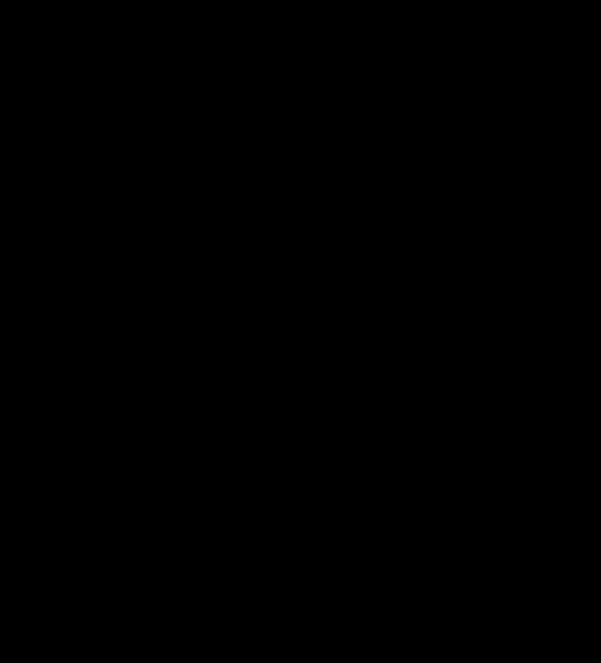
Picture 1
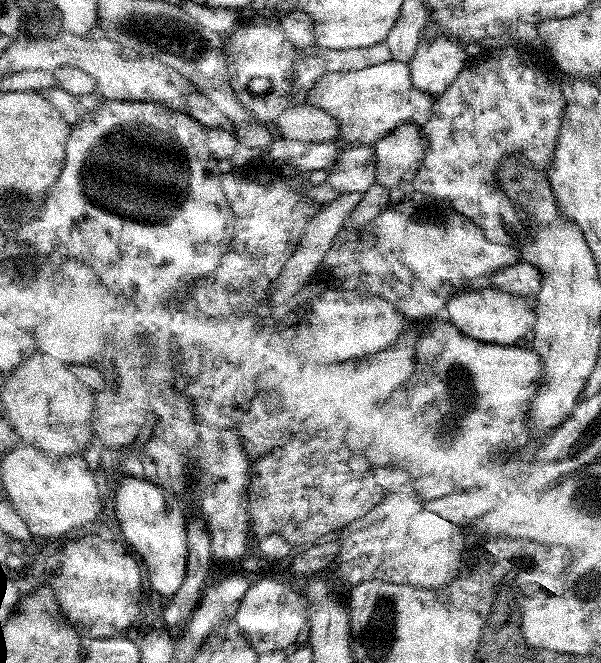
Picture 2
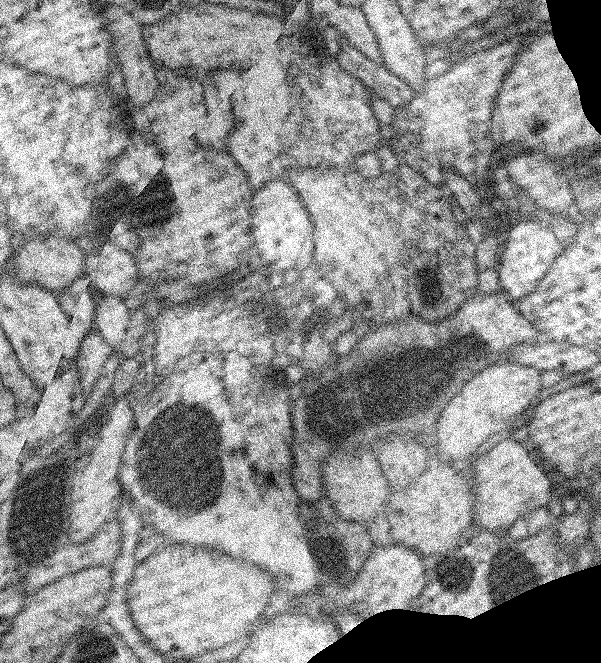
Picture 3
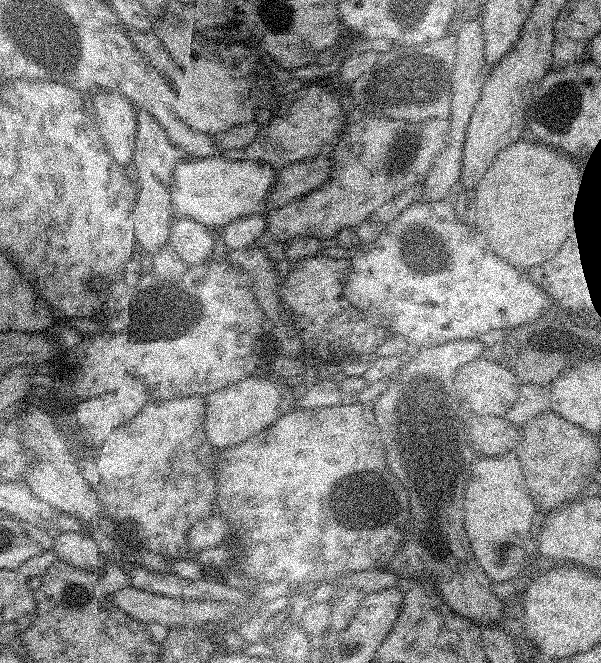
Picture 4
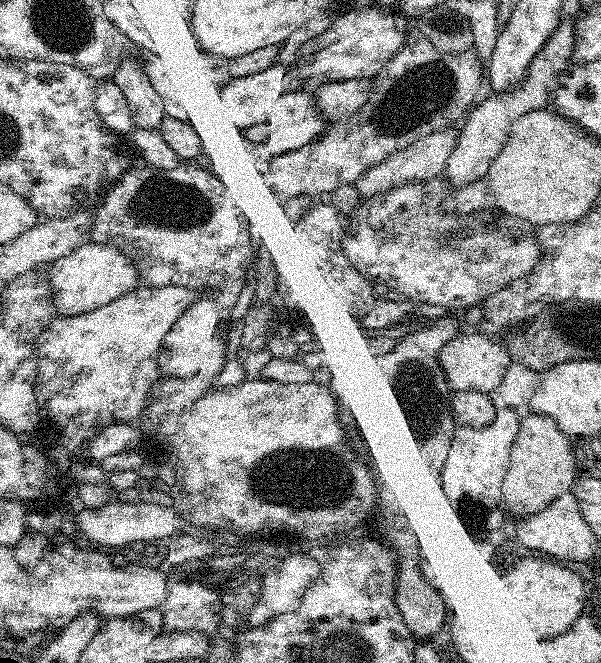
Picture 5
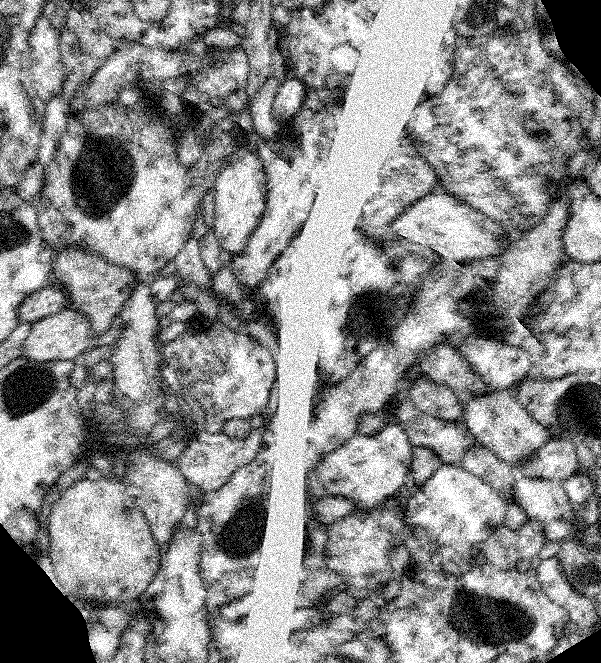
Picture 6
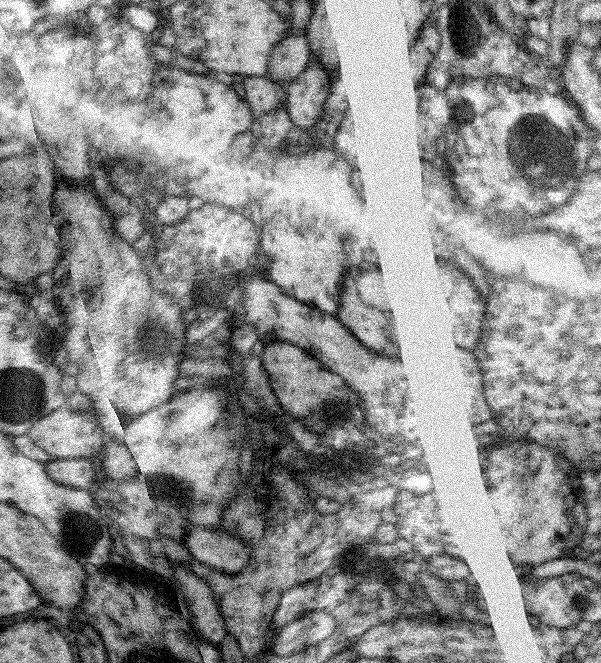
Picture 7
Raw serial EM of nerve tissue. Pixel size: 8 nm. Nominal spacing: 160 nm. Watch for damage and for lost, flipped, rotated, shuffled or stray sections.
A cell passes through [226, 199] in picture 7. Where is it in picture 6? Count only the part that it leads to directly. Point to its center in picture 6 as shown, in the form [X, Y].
[213, 456]

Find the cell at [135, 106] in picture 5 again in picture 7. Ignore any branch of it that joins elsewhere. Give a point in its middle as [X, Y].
[407, 0]

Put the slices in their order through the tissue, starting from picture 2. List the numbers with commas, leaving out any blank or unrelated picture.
2, 3, 4, 5, 6, 7

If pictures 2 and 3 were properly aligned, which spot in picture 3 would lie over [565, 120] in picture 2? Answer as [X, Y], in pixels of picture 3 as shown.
[1, 77]

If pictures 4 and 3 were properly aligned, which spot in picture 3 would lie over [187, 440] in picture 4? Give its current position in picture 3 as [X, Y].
[283, 170]

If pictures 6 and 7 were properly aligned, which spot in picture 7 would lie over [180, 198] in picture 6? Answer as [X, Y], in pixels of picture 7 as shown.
[247, 416]

